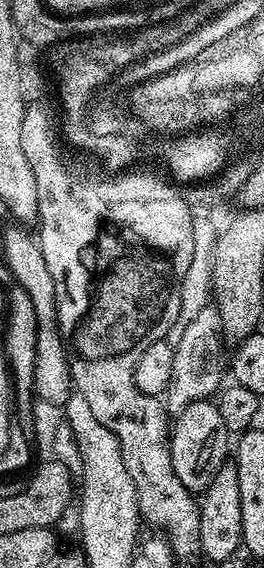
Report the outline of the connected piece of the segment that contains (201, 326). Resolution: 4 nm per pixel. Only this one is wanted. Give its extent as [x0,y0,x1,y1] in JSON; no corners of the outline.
[167,307,227,415]

